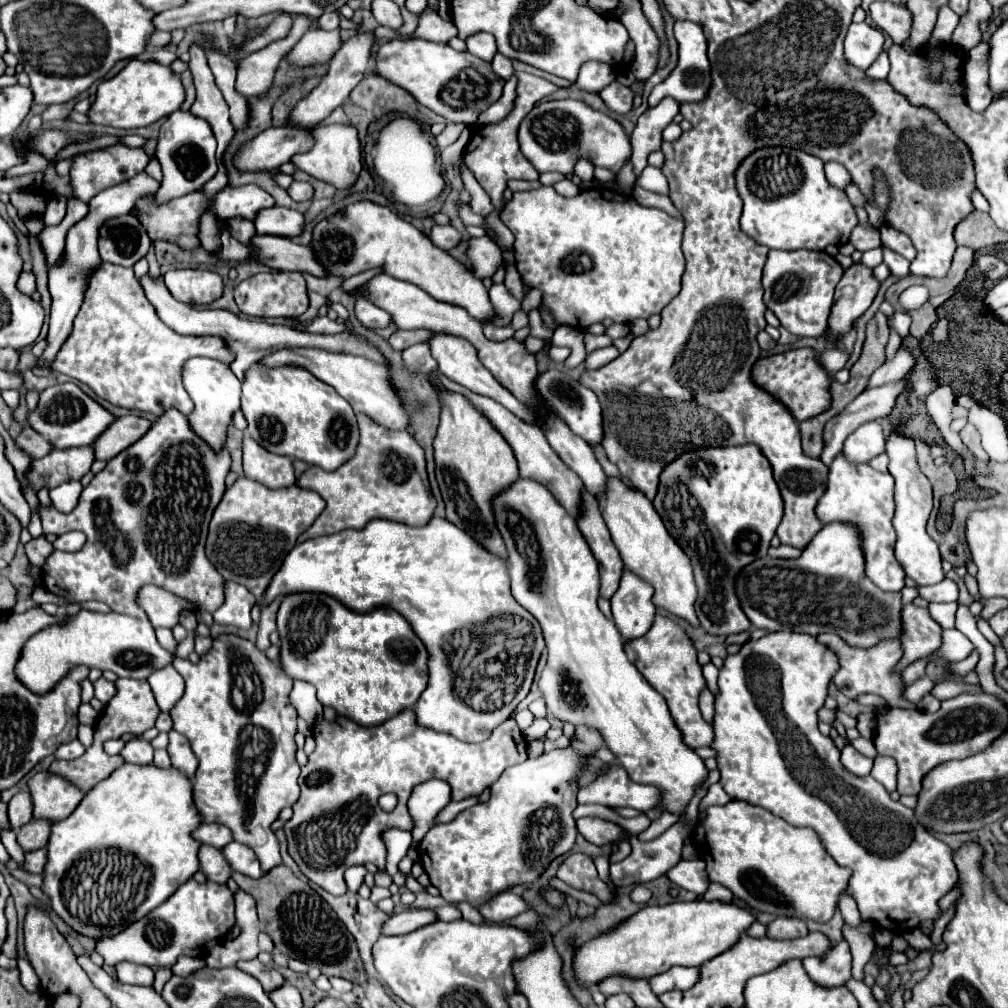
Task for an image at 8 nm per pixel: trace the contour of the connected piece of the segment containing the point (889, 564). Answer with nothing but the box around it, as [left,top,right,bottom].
[816,456,904,592]

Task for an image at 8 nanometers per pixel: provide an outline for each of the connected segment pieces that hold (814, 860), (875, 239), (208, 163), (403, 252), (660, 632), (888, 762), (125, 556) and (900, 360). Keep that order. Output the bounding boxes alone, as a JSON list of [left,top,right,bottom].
[[692,800,848,922],[849,224,882,252],[154,110,218,204],[310,200,494,320],[626,614,714,748],[872,756,898,792],[40,408,232,620],[866,348,914,390]]

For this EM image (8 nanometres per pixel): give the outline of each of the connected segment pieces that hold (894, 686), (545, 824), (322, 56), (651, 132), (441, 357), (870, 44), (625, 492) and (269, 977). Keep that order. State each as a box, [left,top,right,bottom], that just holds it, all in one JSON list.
[[818,634,916,708],[418,728,602,910],[288,30,342,66],[630,98,678,176],[428,332,538,424],[844,22,884,68],[596,476,700,628],[236,958,286,994]]

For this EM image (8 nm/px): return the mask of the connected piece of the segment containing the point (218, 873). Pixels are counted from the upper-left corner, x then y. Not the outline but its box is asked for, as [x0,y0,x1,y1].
[198,846,232,884]

